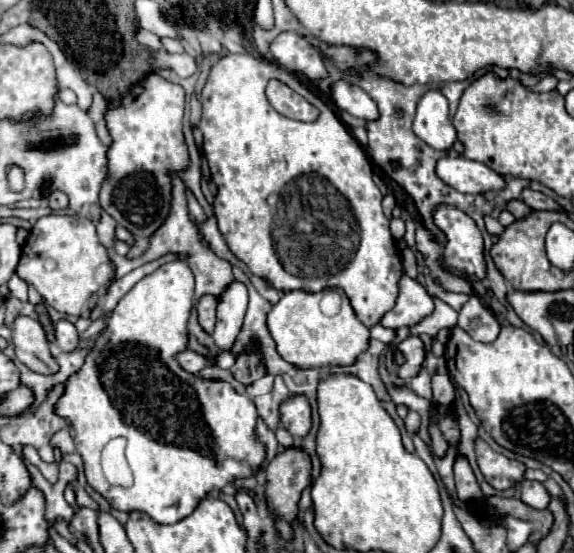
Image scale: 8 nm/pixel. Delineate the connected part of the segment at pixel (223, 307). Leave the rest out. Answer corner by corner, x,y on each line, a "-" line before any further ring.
232,282
232,286
220,298
216,330
212,334
212,338
218,346
214,364
222,370
228,370
236,360
236,356
232,354
232,346
234,346
234,338
242,330
246,306
248,306
248,292
246,292
244,284

